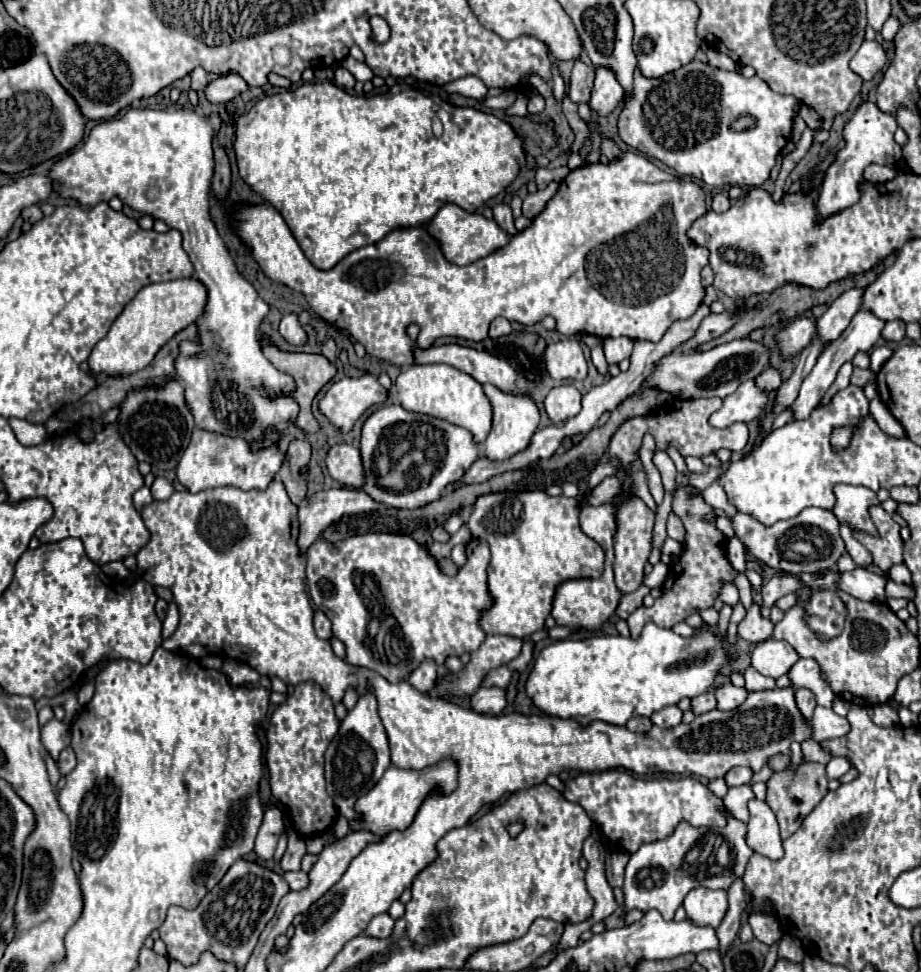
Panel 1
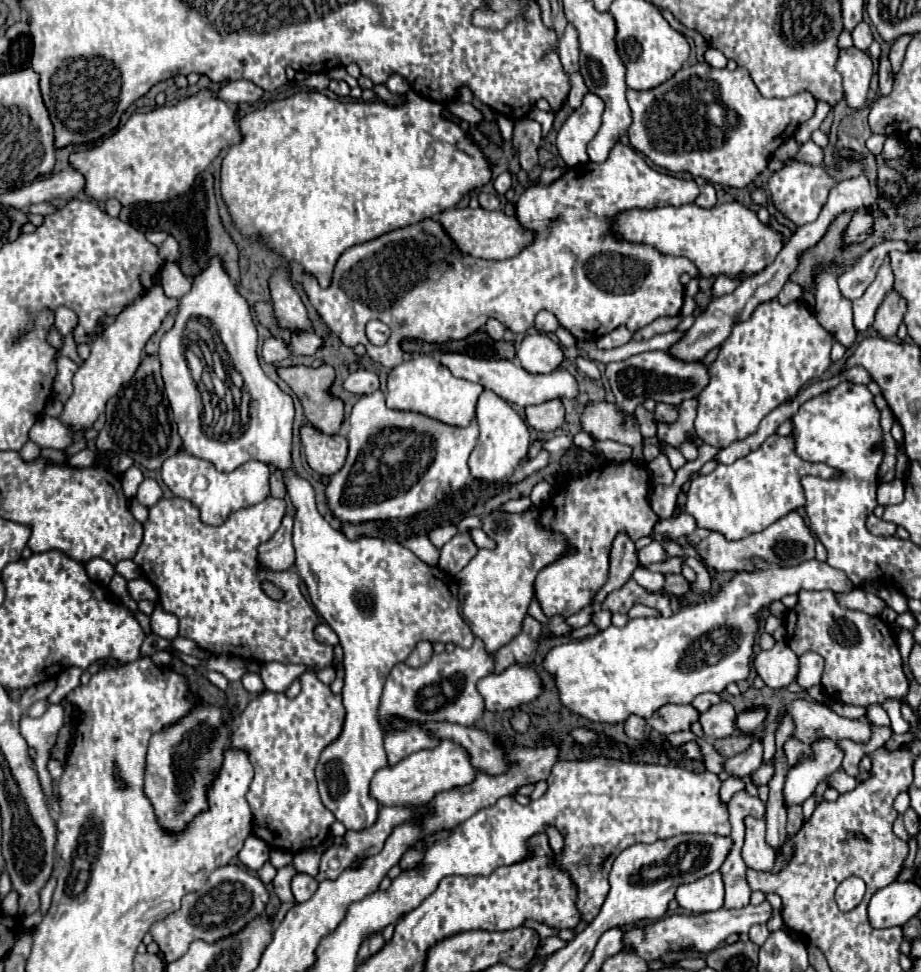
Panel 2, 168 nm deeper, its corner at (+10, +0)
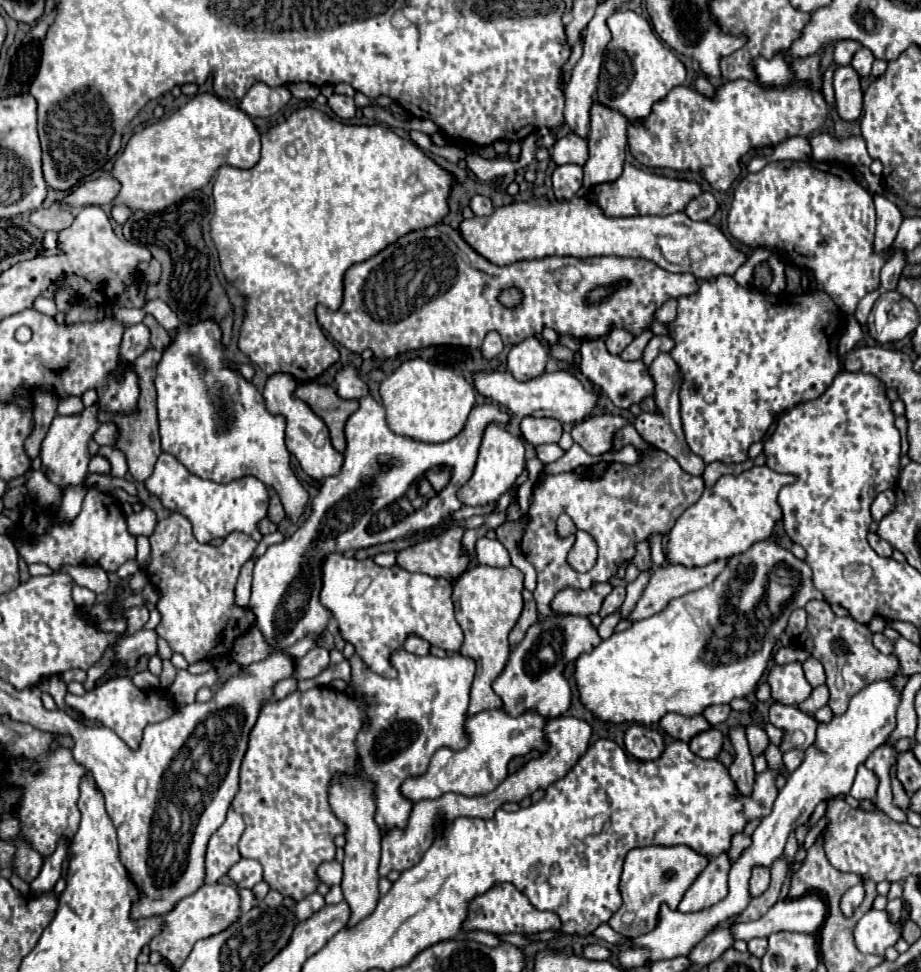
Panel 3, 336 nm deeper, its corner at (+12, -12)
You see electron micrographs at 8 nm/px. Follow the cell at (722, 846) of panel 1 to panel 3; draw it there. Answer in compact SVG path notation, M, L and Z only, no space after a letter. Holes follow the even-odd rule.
M642 847L632 849L624 857L622 879L620 879L620 893L622 893L622 907L610 917L608 925L626 937L638 937L656 927L658 911L662 903L668 903L672 909L678 907L680 899L684 897L686 889L696 881L702 869L708 865L708 857L694 853L692 849L680 847Z

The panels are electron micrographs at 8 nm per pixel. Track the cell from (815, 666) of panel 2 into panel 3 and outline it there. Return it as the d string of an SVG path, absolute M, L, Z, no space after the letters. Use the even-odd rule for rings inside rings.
M814 657L806 659L806 661L802 663L802 667L804 667L804 675L806 675L806 679L810 681L810 685L812 685L812 687L818 687L818 685L822 685L822 683L826 681L824 667L822 667L822 665L820 665L820 661L816 661Z

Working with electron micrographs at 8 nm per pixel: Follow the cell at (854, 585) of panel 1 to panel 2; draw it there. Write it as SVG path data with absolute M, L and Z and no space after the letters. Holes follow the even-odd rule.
M816 559L786 569L762 561L756 561L756 567L760 571L742 571L732 575L716 593L698 603L682 607L672 617L630 619L622 629L610 625L608 629L598 631L596 635L582 641L568 641L552 647L546 653L542 665L554 679L560 703L568 711L590 721L622 723L628 715L640 715L648 719L656 709L668 703L688 705L696 695L706 691L722 693L728 683L742 681L750 673L752 647L760 631L756 615L762 607L774 599L782 599L784 595L798 593L800 589L830 589L834 593L850 593L854 589L854 585L846 581L846 573L838 573L838 569Z

